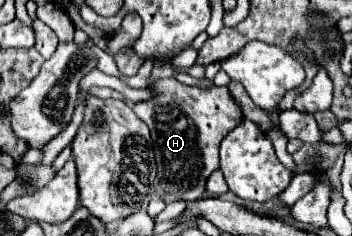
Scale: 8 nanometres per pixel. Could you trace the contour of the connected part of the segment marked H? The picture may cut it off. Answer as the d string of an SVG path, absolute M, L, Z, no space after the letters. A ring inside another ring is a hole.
M165 78L157 80L153 88L157 90L157 96L147 102L133 104L133 110L151 130L157 158L157 174L161 178L163 190L173 198L189 202L199 200L203 196L207 178L219 168L221 138L225 138L225 134L233 130L233 126L237 126L243 120L243 116L255 120L263 130L275 128L269 114L253 104L253 100L241 84L229 84L229 88L199 88L185 86L175 78ZM233 98L241 104L241 108Z

